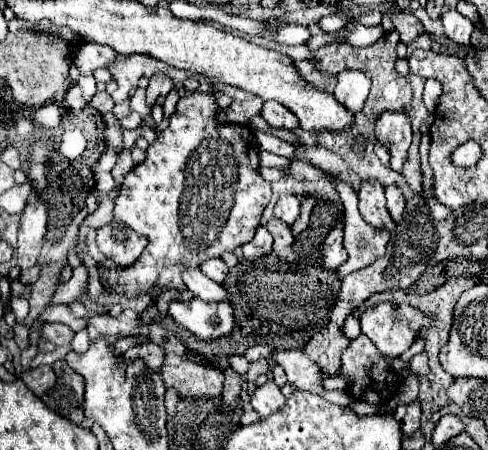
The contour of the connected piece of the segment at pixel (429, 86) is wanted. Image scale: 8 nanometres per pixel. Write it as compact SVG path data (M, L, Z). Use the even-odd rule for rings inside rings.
M436 80L426 82L426 90L424 90L424 104L426 104L426 108L428 108L430 112L434 112L436 102L438 102L438 98L440 98L440 92L442 92L440 82L436 82Z

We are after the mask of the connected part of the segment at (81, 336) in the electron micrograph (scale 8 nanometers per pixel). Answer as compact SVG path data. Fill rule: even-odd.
M82 328L80 332L76 332L76 336L74 336L74 340L72 340L70 348L72 348L74 352L86 352L86 350L88 350L88 346L90 346L88 330L86 330L86 328Z

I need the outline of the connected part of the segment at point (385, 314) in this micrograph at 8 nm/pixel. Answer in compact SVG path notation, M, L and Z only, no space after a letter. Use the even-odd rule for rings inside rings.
M382 302L366 308L360 322L362 334L366 334L384 356L398 358L412 346L420 328L426 326L430 318L412 306Z

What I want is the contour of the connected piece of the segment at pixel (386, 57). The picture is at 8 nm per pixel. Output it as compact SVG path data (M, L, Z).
M394 30L394 32L386 32L380 40L376 40L374 44L370 44L366 48L354 48L354 46L348 46L348 44L328 44L328 46L322 46L322 48L316 50L314 60L316 60L318 68L322 68L322 72L332 74L332 76L336 76L344 68L362 70L372 80L372 90L370 90L370 96L364 104L364 114L366 114L368 120L374 120L384 110L394 110L394 112L404 110L410 104L410 98L412 98L410 82L394 70L398 40L400 40L398 32Z

